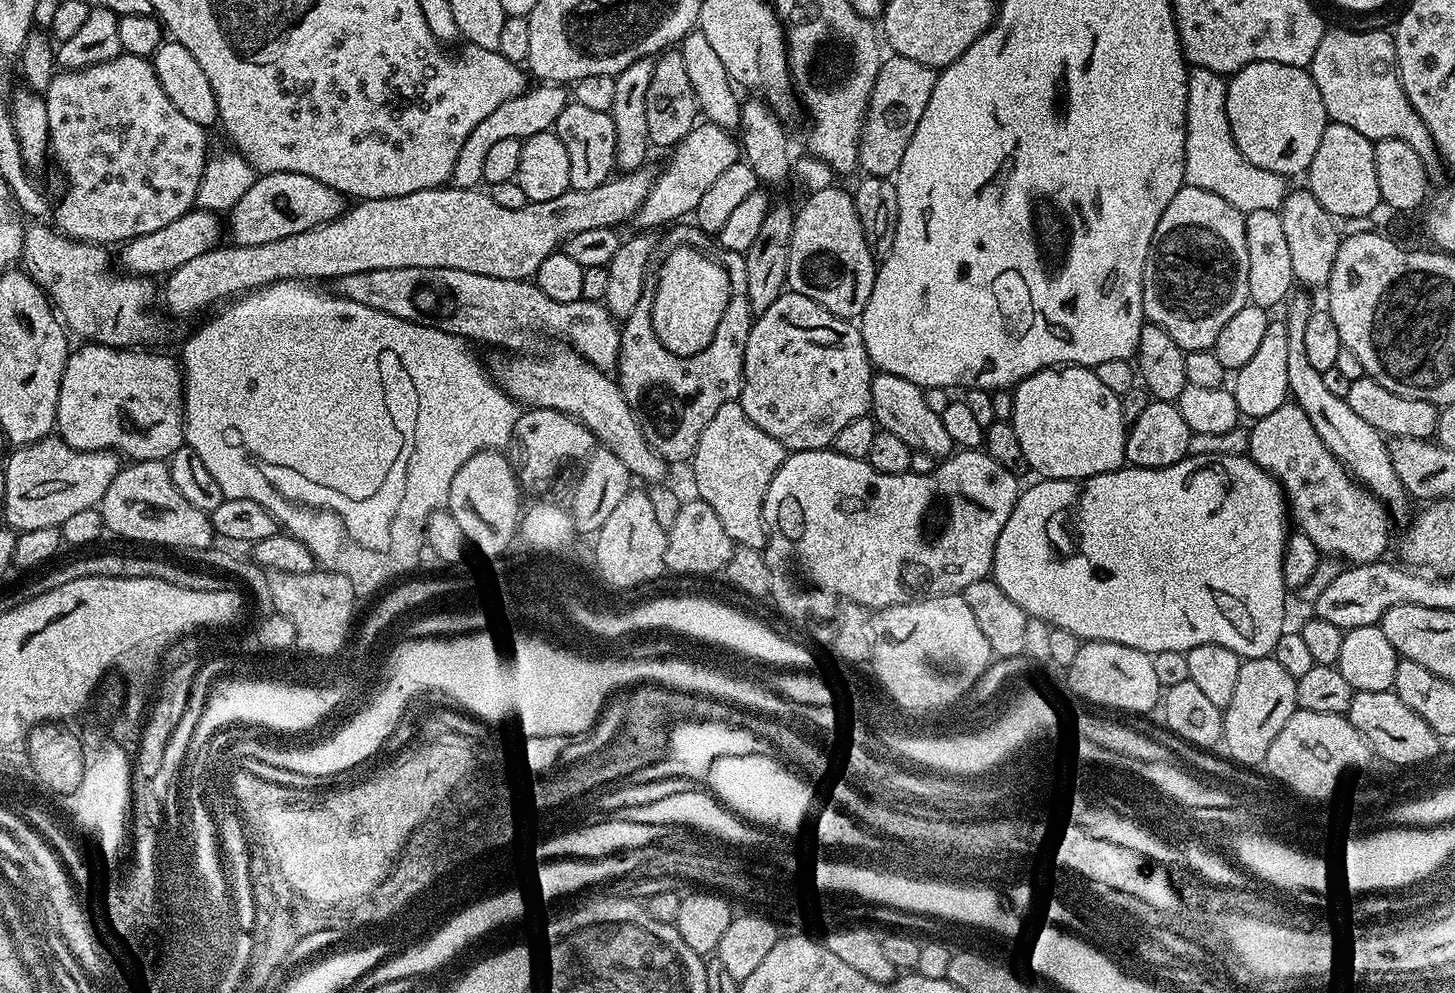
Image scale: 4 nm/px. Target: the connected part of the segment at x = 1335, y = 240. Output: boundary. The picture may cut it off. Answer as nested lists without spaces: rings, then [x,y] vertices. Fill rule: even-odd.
[[[1307,188],[1291,189],[1278,211],[1282,218],[1286,242],[1289,244],[1290,262],[1293,263],[1295,281],[1308,286],[1327,285],[1342,239],[1341,233],[1338,234],[1336,228],[1337,221]]]

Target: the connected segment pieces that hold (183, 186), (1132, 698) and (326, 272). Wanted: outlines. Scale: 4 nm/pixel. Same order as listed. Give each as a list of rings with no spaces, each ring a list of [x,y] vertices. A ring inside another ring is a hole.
[[[121,54],[110,58],[110,62],[98,62],[94,66],[89,68],[82,68],[79,70],[60,70],[53,76],[50,86],[44,93],[42,93],[44,101],[46,102],[46,118],[48,119],[48,142],[50,145],[50,156],[58,167],[64,171],[64,176],[68,179],[69,188],[65,190],[64,197],[60,200],[60,205],[55,205],[54,216],[56,212],[56,221],[54,221],[55,227],[59,231],[63,232],[65,236],[71,238],[71,240],[84,240],[87,244],[98,244],[101,246],[115,246],[123,245],[129,240],[138,238],[142,234],[154,234],[154,230],[162,230],[162,226],[170,226],[170,222],[174,222],[174,218],[182,218],[182,214],[193,211],[196,204],[196,195],[198,194],[198,186],[202,182],[202,174],[204,173],[204,167],[208,164],[208,157],[210,155],[210,149],[208,149],[208,135],[209,133],[202,126],[198,126],[198,122],[190,122],[190,118],[185,118],[180,111],[174,107],[174,102],[170,102],[170,98],[166,98],[166,90],[162,90],[162,86],[158,82],[158,74],[152,69],[151,59],[143,56],[130,56],[127,54]]]
[[[1090,640],[1081,643],[1074,662],[1067,668],[1068,684],[1076,696],[1100,708],[1117,708],[1120,712],[1148,712],[1162,699],[1162,689],[1154,675],[1149,653],[1122,646],[1118,642]]]
[[[642,167],[610,178],[602,186],[594,186],[594,190],[569,190],[558,194],[558,198],[550,198],[550,202],[529,202],[522,206],[522,210],[506,210],[498,206],[492,195],[487,191],[480,192],[479,187],[441,186],[402,194],[398,198],[362,200],[353,203],[353,208],[351,205],[337,220],[319,224],[302,234],[290,234],[290,238],[278,238],[278,242],[266,242],[262,246],[217,246],[206,254],[198,254],[198,258],[190,258],[190,262],[167,273],[164,288],[162,284],[162,300],[164,296],[165,306],[174,315],[188,316],[214,300],[227,301],[268,284],[276,284],[279,280],[335,282],[346,274],[391,268],[453,268],[470,274],[486,274],[490,278],[526,280],[535,277],[538,266],[542,266],[547,256],[557,251],[568,237],[582,234],[582,230],[611,228],[620,226],[623,220],[631,221],[652,185],[654,176],[648,171],[647,167]]]

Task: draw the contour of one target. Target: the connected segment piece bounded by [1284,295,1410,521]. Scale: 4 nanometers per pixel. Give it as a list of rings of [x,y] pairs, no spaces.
[[[1295,296],[1287,301],[1288,316],[1286,315],[1284,320],[1286,330],[1290,334],[1290,354],[1286,358],[1286,382],[1291,399],[1304,411],[1306,418],[1310,418],[1310,426],[1318,430],[1318,438],[1322,438],[1330,454],[1334,454],[1334,458],[1338,458],[1348,469],[1352,479],[1384,503],[1393,521],[1404,519],[1407,521],[1410,497],[1402,482],[1398,482],[1398,474],[1394,474],[1394,462],[1390,462],[1388,453],[1388,440],[1384,433],[1374,430],[1370,422],[1358,418],[1358,414],[1350,410],[1346,401],[1330,394],[1330,389],[1324,381],[1324,374],[1314,370],[1314,366],[1310,366],[1310,361],[1306,358],[1305,335],[1306,322],[1314,311],[1314,304],[1304,296]]]

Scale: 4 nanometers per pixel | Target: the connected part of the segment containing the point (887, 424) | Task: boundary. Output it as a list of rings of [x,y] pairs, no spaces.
[[[877,371],[872,377],[871,415],[883,431],[898,434],[913,452],[924,451],[937,458],[953,455],[954,445],[942,422],[939,412],[930,410],[924,397],[924,389],[906,378],[898,378],[889,372]]]

